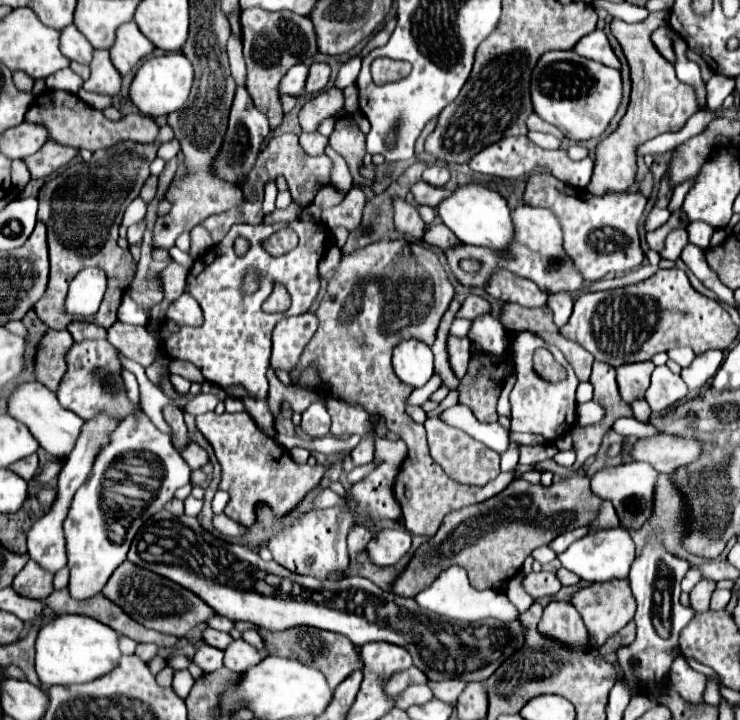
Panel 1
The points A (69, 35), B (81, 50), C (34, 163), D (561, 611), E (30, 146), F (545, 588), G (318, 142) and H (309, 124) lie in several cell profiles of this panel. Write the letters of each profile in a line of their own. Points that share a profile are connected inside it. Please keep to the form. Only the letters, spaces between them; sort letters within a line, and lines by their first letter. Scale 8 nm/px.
A B
C
D
E
F
G
H

